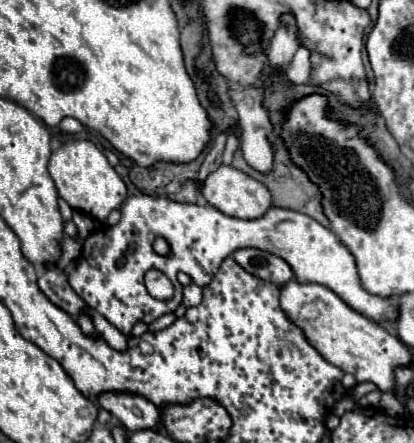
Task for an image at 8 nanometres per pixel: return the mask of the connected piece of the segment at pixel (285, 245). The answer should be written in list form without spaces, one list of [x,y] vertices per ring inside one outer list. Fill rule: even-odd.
[[[137,194],[127,198],[127,202],[121,206],[119,224],[105,226],[85,240],[83,252],[75,260],[71,282],[75,292],[89,306],[93,306],[113,326],[117,326],[117,330],[129,336],[137,320],[151,324],[163,314],[175,312],[175,308],[182,303],[183,286],[177,282],[177,272],[183,270],[193,278],[197,286],[205,288],[229,254],[239,248],[259,248],[283,258],[293,268],[299,282],[315,282],[327,286],[349,306],[373,318],[375,322],[395,320],[397,308],[389,302],[389,298],[373,296],[361,286],[355,258],[335,238],[337,236],[317,220],[287,208],[269,208],[261,218],[241,220],[227,216],[209,204],[179,204],[165,196]],[[159,236],[165,238],[171,246],[169,256],[161,256],[153,250],[153,242]],[[153,268],[161,270],[173,283],[174,295],[169,302],[151,298],[145,288],[143,276]]]

